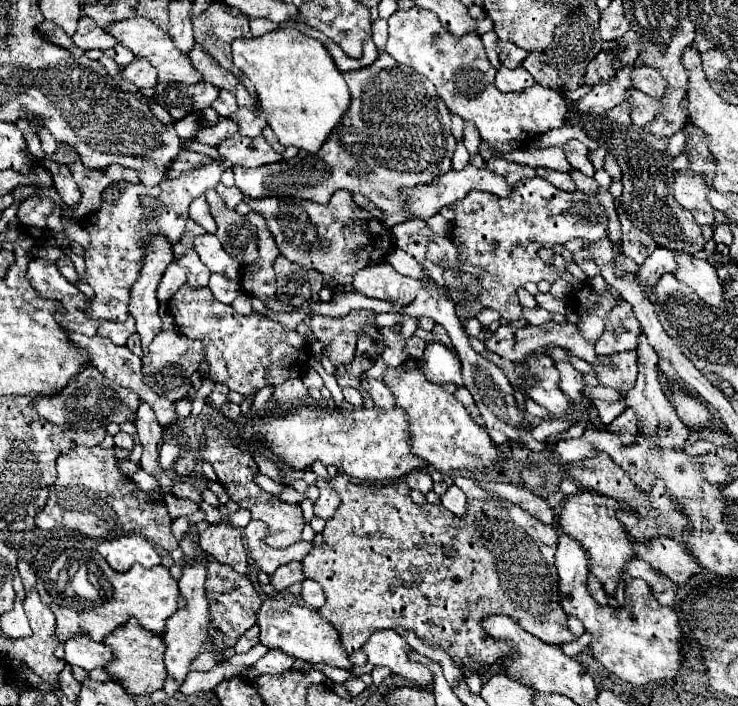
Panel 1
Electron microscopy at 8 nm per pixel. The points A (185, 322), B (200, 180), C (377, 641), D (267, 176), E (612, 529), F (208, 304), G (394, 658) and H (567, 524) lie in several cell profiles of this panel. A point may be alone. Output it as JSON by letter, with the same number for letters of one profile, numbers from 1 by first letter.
{"A":1,"B":2,"C":3,"D":4,"E":5,"F":1,"G":3,"H":5}

